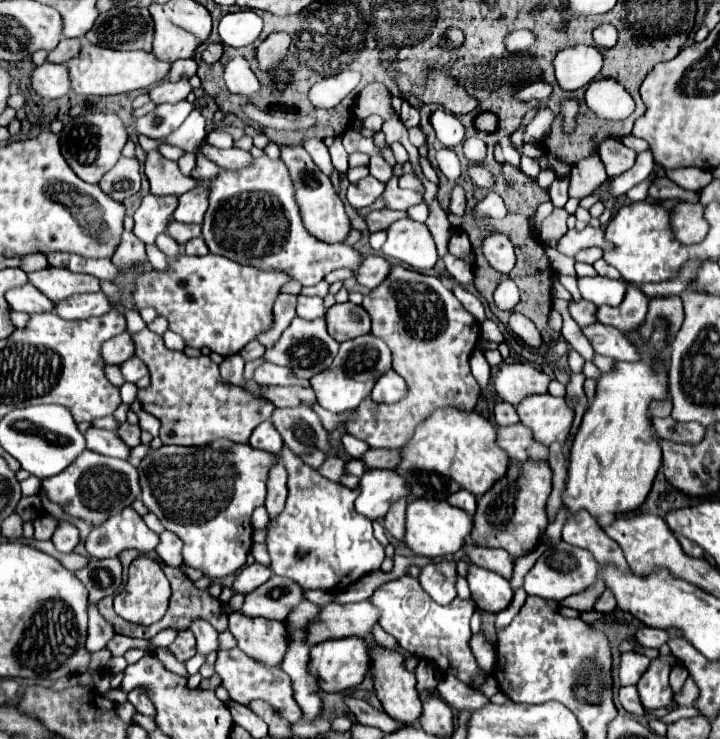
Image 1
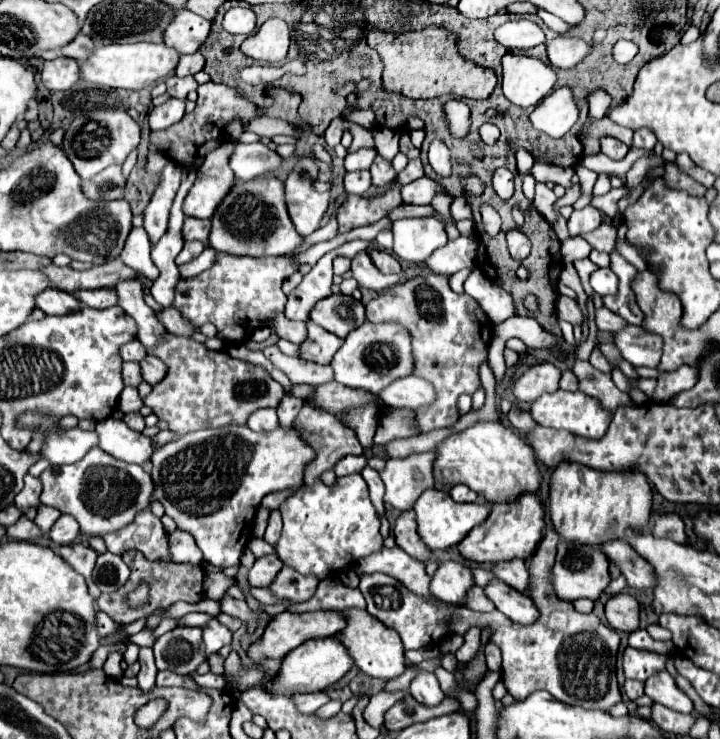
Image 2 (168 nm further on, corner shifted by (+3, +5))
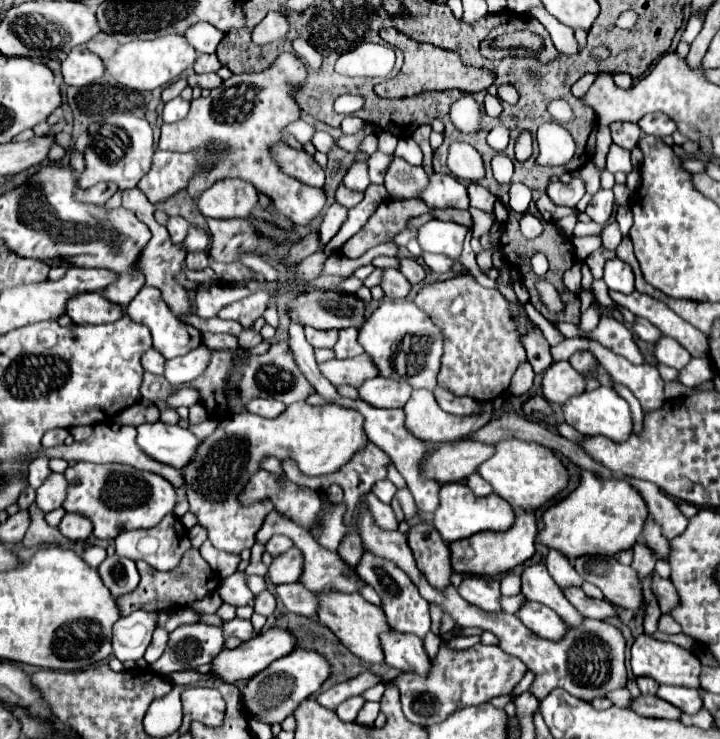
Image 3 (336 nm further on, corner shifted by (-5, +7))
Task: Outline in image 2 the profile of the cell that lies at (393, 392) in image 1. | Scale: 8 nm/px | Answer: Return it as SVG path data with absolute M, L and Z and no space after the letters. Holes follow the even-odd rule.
M418 376L400 378L390 386L386 386L384 392L378 392L378 396L390 408L396 408L396 406L420 408L420 406L430 406L436 400L434 386Z

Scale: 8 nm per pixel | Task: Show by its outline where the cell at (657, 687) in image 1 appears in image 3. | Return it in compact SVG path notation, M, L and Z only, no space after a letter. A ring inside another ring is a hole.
M660 686L658 688L658 696L670 704L674 704L676 708L680 708L686 714L696 714L702 708L702 700L698 690L694 688L684 688L684 686Z

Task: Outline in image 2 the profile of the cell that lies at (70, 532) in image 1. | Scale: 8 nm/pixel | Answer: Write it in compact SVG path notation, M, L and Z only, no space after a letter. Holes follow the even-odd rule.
M62 514L56 524L52 526L52 530L48 532L48 536L56 542L56 544L72 544L76 540L76 536L80 534L80 528L78 528L78 522L68 516L68 514Z

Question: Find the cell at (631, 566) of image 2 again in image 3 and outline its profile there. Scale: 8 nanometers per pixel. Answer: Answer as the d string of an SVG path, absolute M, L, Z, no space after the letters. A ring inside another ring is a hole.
M656 572L652 574L652 584L650 584L650 588L652 588L652 592L656 594L656 600L658 600L658 604L660 604L660 610L664 612L664 614L668 614L678 602L678 596L676 596L676 588L674 588L674 584L668 580L668 578L660 578Z

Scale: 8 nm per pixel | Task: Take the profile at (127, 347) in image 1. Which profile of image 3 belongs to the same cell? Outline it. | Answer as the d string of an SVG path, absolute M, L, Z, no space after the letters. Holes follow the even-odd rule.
M150 348L148 352L144 352L142 356L142 366L144 370L152 372L152 374L162 374L164 370L164 356L160 356L160 352L156 352L156 348Z

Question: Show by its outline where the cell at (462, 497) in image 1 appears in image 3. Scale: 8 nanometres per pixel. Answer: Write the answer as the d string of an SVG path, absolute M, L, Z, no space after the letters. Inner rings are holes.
M472 474L472 476L468 476L466 478L466 486L474 492L474 496L488 496L488 494L492 494L492 488L490 488L490 484L486 482L486 480L482 480L478 474Z

